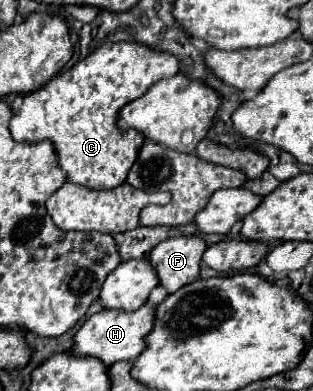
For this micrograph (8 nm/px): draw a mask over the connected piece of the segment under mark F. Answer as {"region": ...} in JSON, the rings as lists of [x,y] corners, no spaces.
{"region":[[[176,236],[160,242],[150,252],[150,260],[158,272],[160,286],[172,294],[194,282],[200,274],[204,250],[206,242],[198,236]]]}

